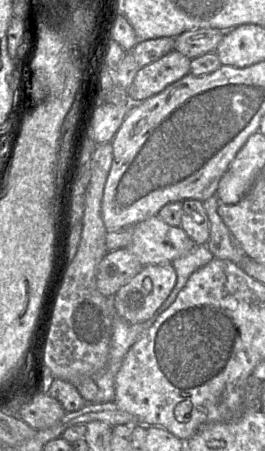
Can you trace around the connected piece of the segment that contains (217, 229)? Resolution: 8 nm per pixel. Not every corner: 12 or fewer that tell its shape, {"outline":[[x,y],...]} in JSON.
{"outline":[[219,200],[203,202],[206,244],[215,258],[239,265],[247,257],[219,215]]}

